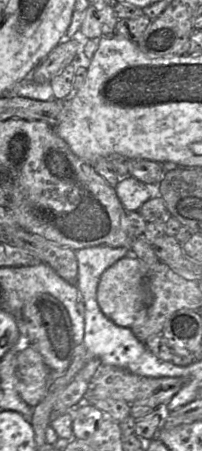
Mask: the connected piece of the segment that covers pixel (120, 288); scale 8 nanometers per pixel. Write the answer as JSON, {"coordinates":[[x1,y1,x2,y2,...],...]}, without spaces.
{"coordinates":[[133,254,118,260,101,275,97,287,97,303,101,312,116,325,130,328,138,317,138,312,145,308,148,302,146,267]]}

